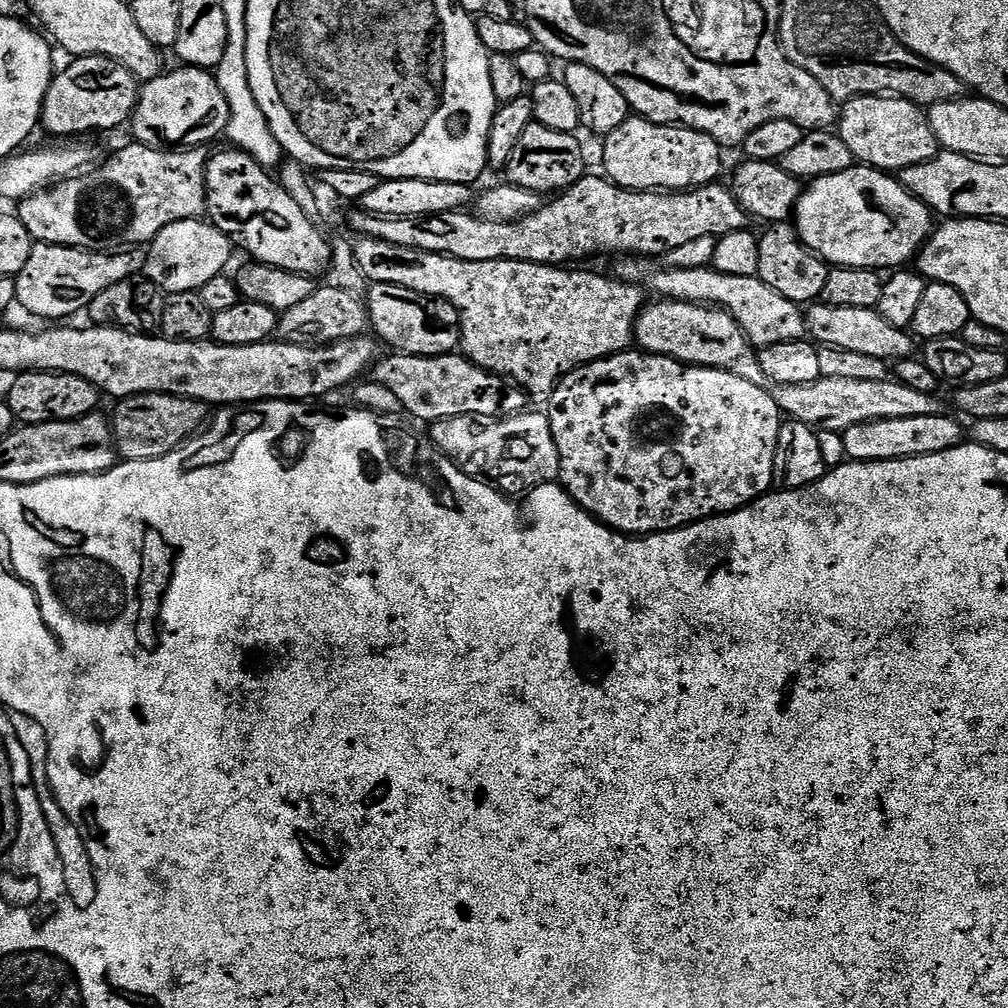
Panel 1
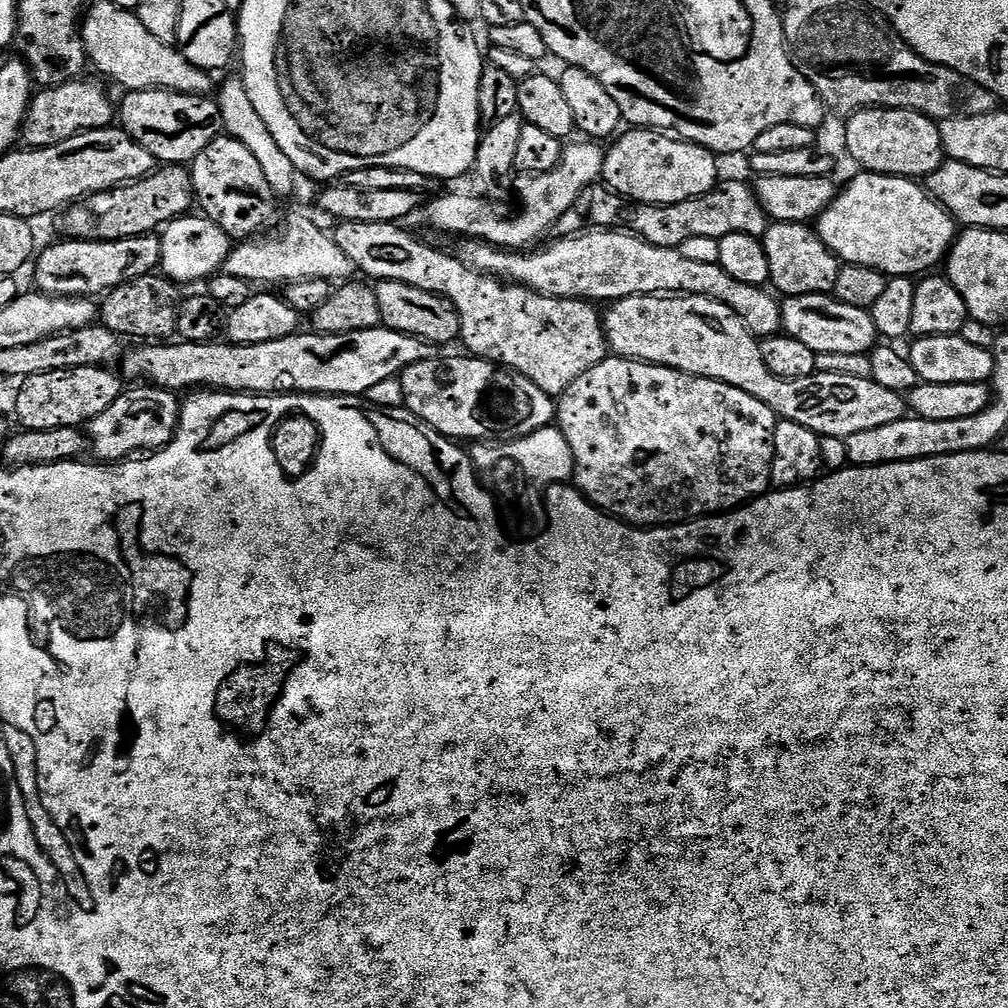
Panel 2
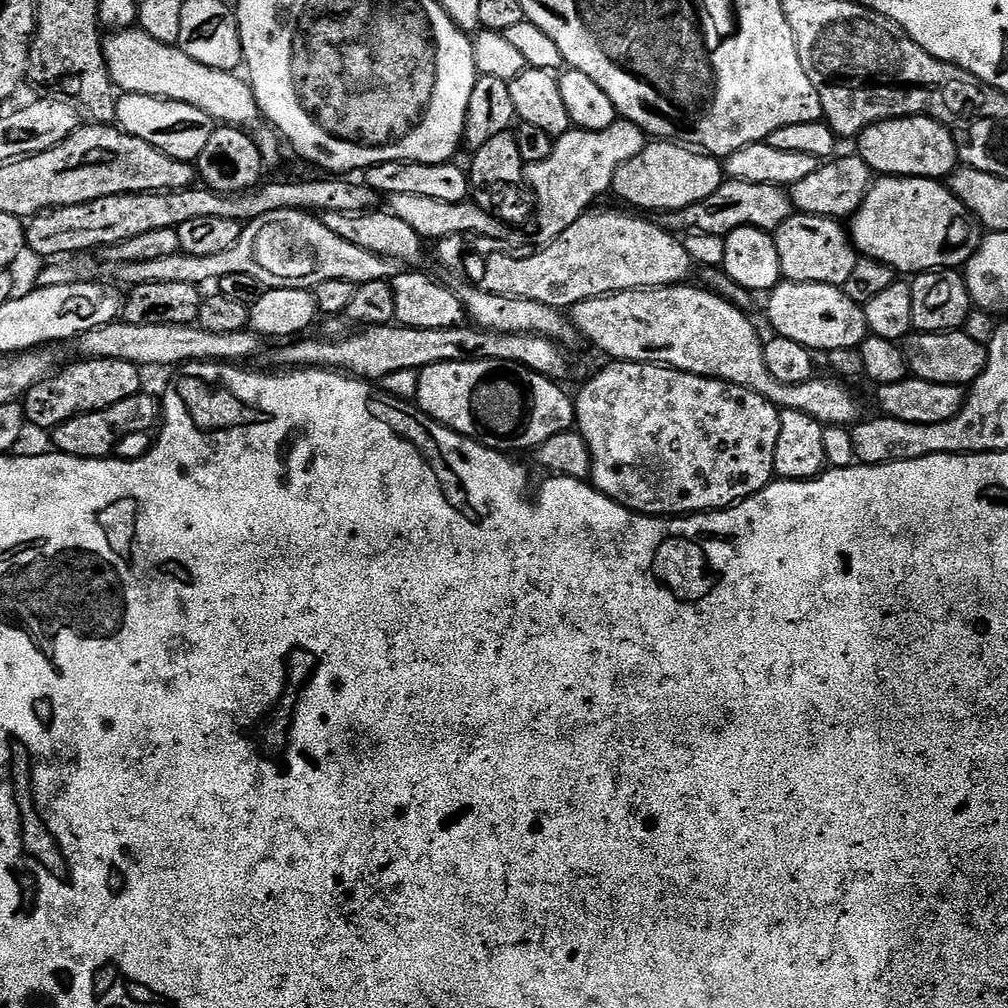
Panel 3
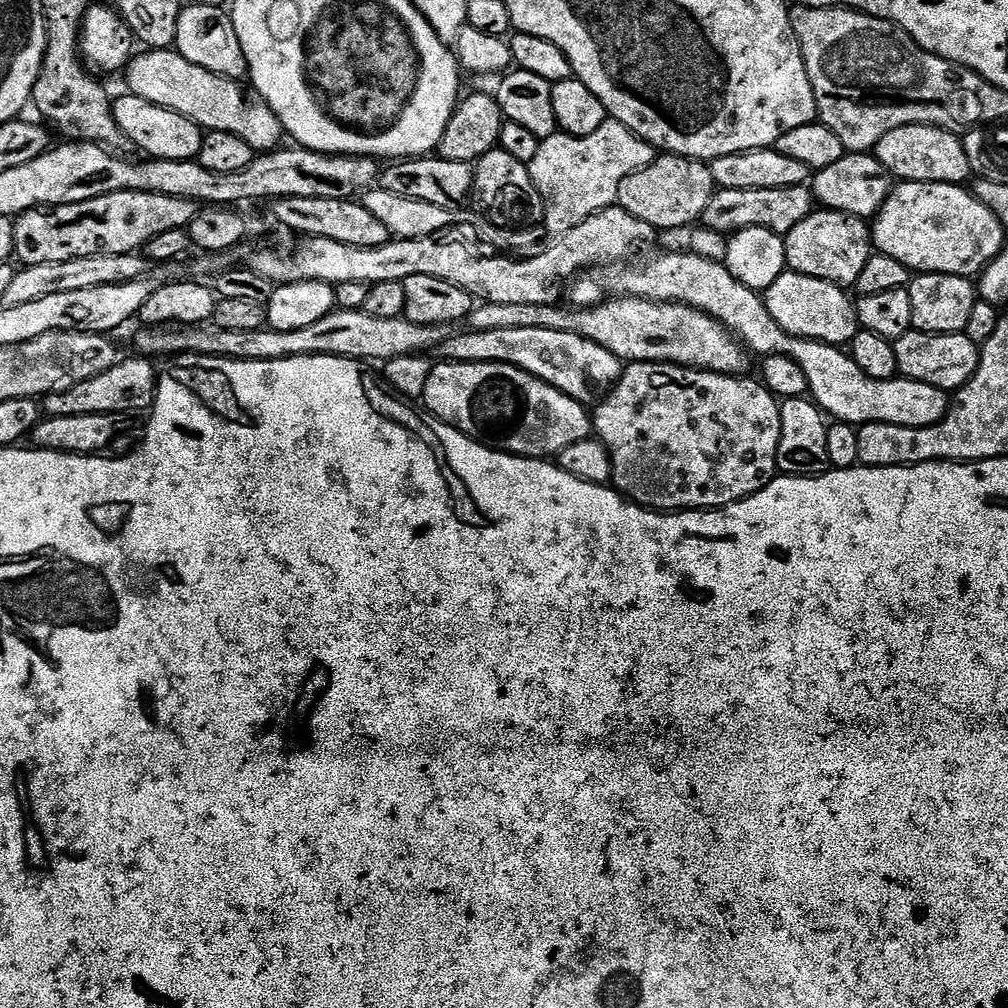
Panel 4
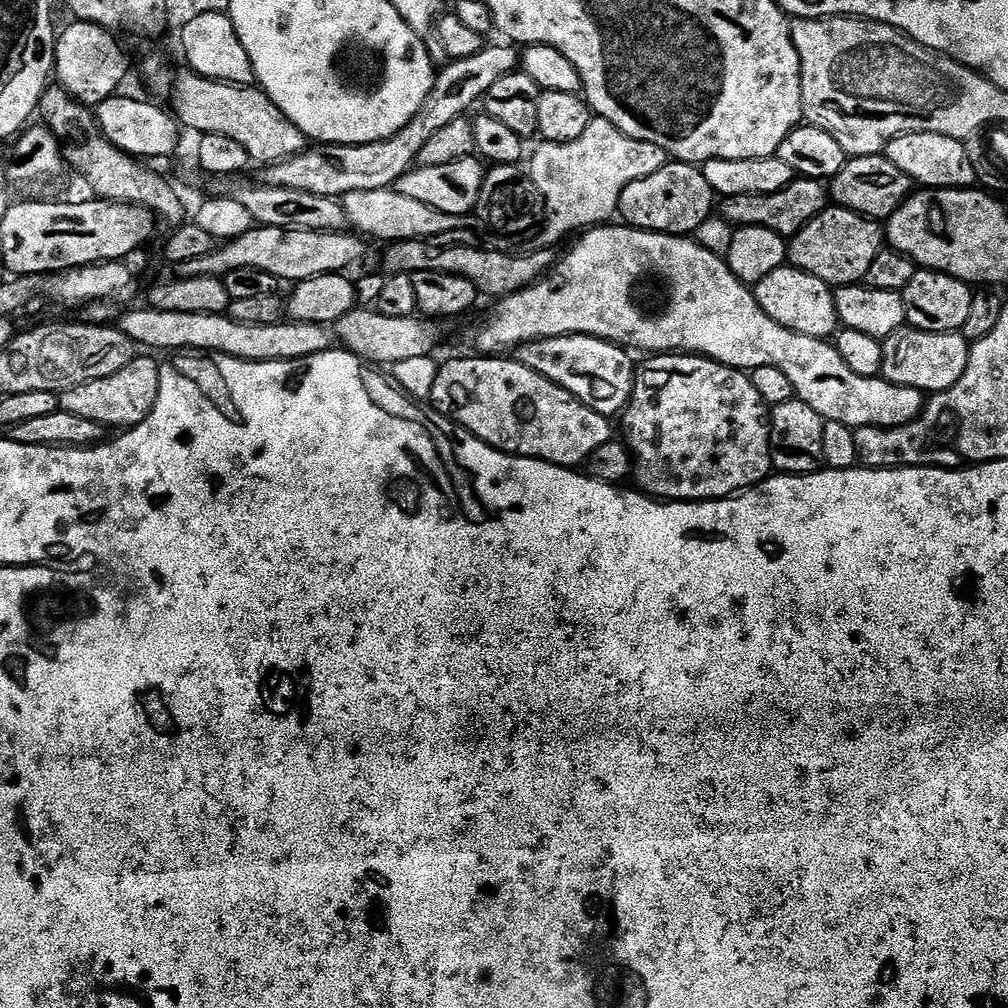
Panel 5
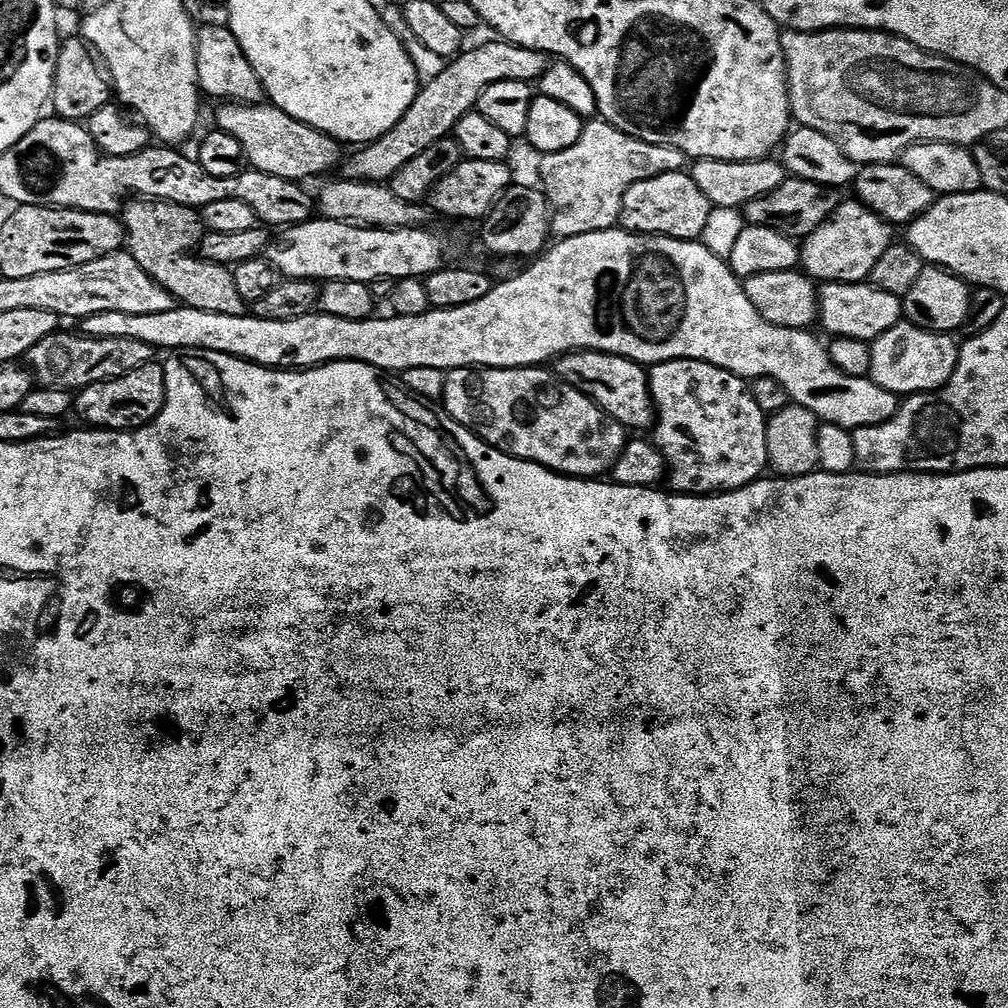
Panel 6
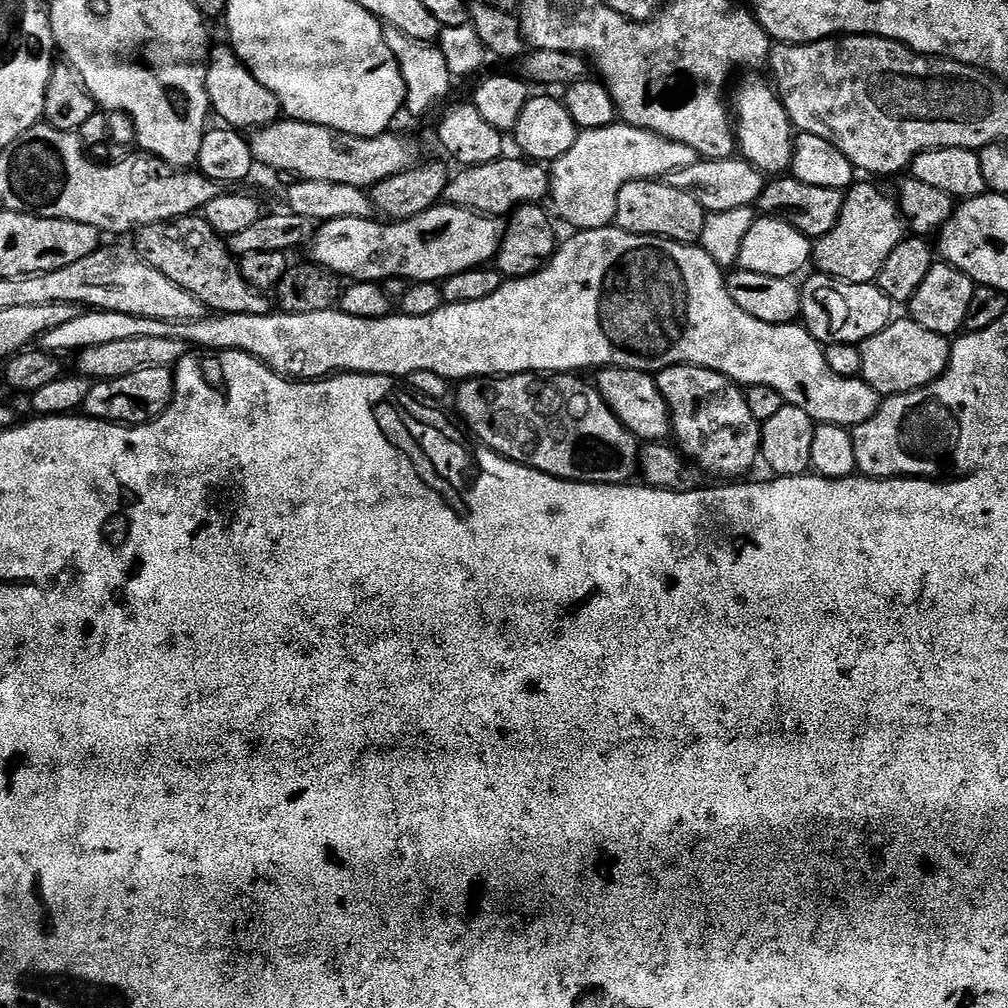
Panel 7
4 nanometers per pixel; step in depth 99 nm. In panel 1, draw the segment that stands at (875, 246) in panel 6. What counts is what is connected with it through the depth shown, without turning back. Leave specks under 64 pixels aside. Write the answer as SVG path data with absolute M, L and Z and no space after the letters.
M772 222L763 233L759 233L758 239L758 270L756 275L770 290L778 290L782 298L790 298L790 302L801 306L811 305L819 301L826 290L826 278L828 277L829 263L821 260L815 252L811 252L800 240L796 233L795 223Z

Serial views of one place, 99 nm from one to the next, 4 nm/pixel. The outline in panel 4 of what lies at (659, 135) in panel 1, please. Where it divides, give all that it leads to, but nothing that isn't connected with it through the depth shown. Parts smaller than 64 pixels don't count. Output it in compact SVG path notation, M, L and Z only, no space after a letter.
M660 154L653 164L630 174L622 186L618 186L616 204L634 214L634 218L642 218L642 222L651 228L679 230L695 225L703 217L706 202L710 202L715 191L717 186L712 181L712 170L707 163L685 156Z

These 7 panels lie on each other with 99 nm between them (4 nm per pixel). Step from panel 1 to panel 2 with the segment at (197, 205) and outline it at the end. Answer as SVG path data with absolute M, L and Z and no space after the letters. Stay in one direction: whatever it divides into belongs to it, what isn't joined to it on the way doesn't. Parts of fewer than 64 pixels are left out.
M179 164L160 166L143 180L121 184L108 192L93 192L76 201L63 213L64 228L68 231L65 233L77 240L125 240L131 236L147 236L163 229L168 221L185 215L193 204L191 171Z

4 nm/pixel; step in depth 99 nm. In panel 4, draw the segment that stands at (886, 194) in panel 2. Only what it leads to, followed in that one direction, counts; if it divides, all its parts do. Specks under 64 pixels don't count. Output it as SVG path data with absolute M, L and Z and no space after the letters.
M897 183L870 227L875 251L898 258L898 262L916 274L937 272L972 278L983 272L984 267L1006 246L1006 229L998 222L996 215L981 200L977 200L967 187L959 184Z

